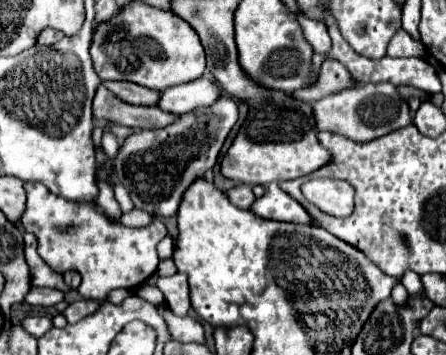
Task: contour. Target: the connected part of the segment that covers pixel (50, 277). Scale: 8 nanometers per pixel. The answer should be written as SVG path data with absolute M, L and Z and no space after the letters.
M25 234L25 260L31 268L31 276L33 276L33 286L49 286L49 288L57 288L57 290L69 290L69 286L65 284L63 276L57 274L55 270L51 270L37 254L37 238L33 234Z

